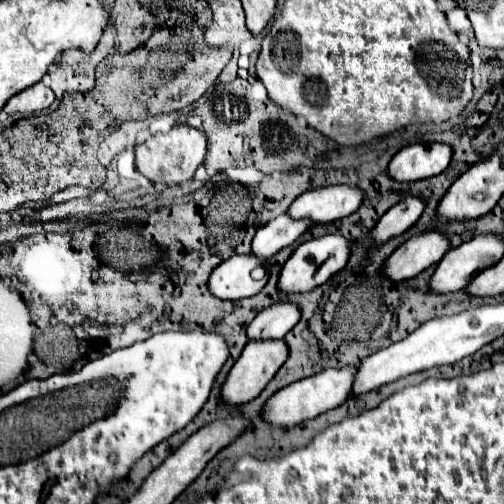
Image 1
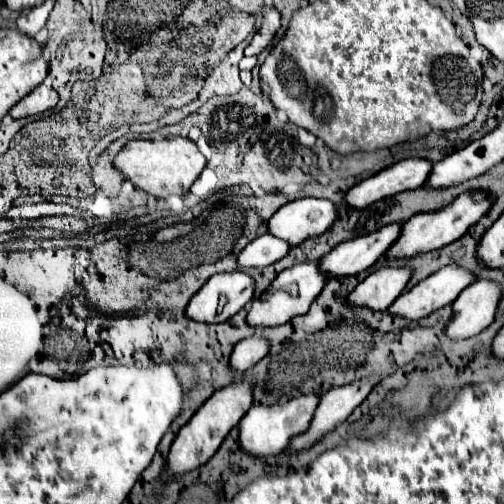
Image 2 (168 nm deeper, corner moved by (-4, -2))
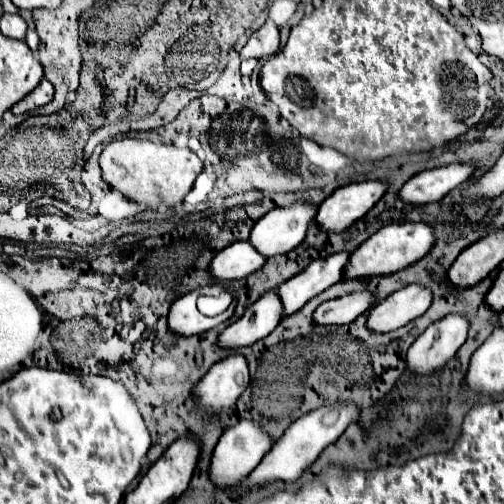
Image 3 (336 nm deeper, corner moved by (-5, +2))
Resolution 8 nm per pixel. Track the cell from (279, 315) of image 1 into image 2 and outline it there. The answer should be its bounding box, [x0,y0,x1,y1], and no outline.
[230,333,270,373]

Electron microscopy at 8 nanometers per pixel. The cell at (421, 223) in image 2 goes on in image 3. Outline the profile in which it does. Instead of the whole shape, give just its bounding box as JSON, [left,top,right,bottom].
[343,223,433,279]

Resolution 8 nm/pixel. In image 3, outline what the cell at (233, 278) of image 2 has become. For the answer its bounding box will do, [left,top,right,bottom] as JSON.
[167,285,235,335]

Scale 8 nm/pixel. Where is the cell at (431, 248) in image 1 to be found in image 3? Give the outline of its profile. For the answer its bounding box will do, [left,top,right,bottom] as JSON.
[313,293,375,325]

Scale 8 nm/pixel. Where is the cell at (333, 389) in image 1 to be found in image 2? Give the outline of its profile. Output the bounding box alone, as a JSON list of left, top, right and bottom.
[238,395,320,457]

